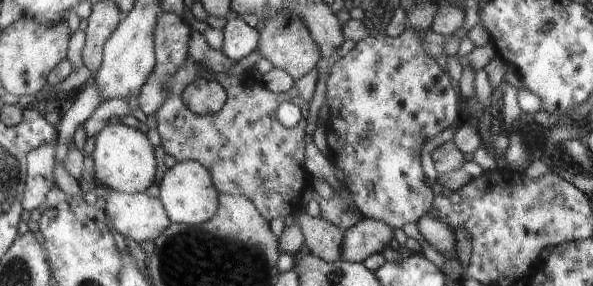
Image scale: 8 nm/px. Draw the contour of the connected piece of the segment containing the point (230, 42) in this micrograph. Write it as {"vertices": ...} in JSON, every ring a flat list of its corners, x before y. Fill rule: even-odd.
{"vertices":[[240,16,228,17,227,21,219,49,230,61,240,61,259,47,259,30,251,28]]}

